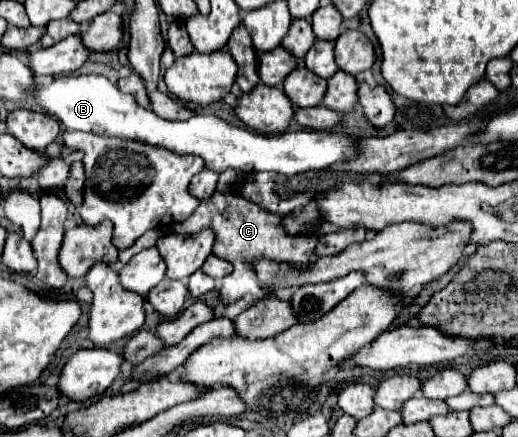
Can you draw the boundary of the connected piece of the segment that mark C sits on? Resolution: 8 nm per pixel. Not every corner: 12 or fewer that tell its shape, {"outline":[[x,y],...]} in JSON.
{"outline":[[217,188],[173,230],[211,228],[233,272],[223,304],[263,298],[251,260],[305,266],[317,238],[289,236],[281,216]]}

